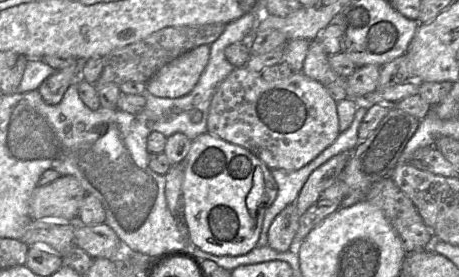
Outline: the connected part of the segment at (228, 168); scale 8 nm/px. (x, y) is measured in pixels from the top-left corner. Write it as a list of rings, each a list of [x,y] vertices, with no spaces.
[[[209,132],[192,140],[182,164],[184,222],[193,247],[218,256],[239,256],[256,245],[266,212],[277,197],[271,169],[246,148]]]

